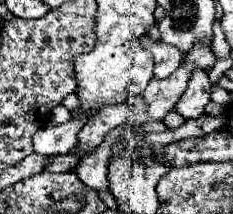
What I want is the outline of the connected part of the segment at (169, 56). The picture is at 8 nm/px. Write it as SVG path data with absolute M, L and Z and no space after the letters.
M149 36L141 38L141 46L155 58L155 78L165 78L181 66L181 52L175 46L169 46L161 40L151 40Z

